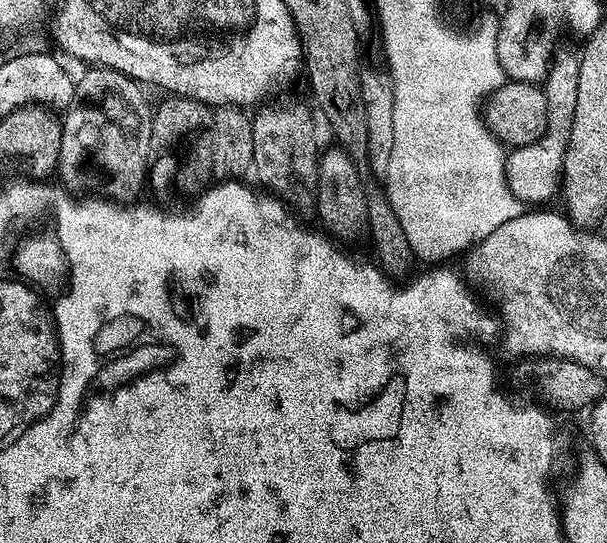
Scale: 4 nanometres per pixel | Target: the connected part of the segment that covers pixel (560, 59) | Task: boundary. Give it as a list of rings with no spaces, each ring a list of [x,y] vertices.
[[[557,51],[542,84],[546,96],[546,132],[532,144],[515,147],[505,159],[506,174],[511,192],[523,205],[542,206],[559,193],[563,183],[566,148],[574,122],[578,99],[580,59],[570,52]]]

